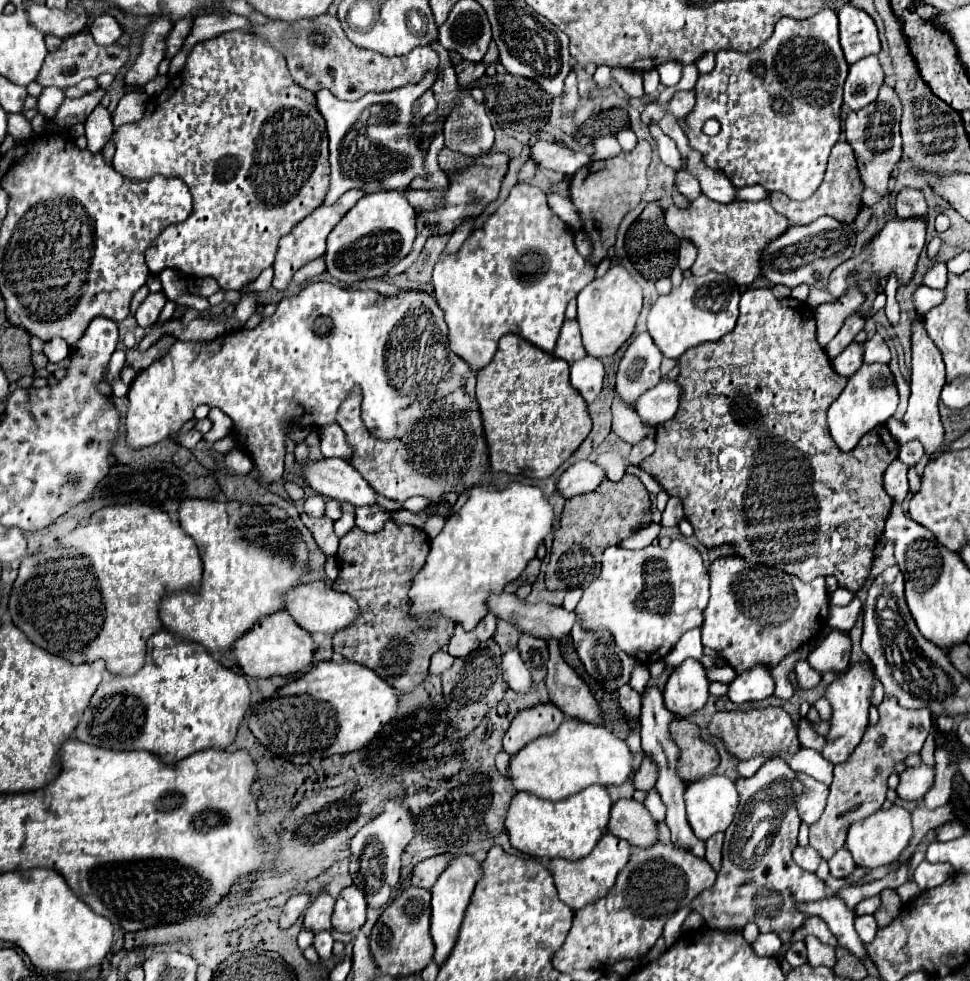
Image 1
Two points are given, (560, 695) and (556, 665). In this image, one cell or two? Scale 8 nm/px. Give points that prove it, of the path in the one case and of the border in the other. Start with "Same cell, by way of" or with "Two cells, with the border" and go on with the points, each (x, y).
Same cell, by way of (560, 679)

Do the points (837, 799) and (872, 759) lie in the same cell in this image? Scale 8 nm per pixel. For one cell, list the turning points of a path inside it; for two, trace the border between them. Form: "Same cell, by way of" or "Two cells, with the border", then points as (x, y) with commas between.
Same cell, by way of (841, 799)

